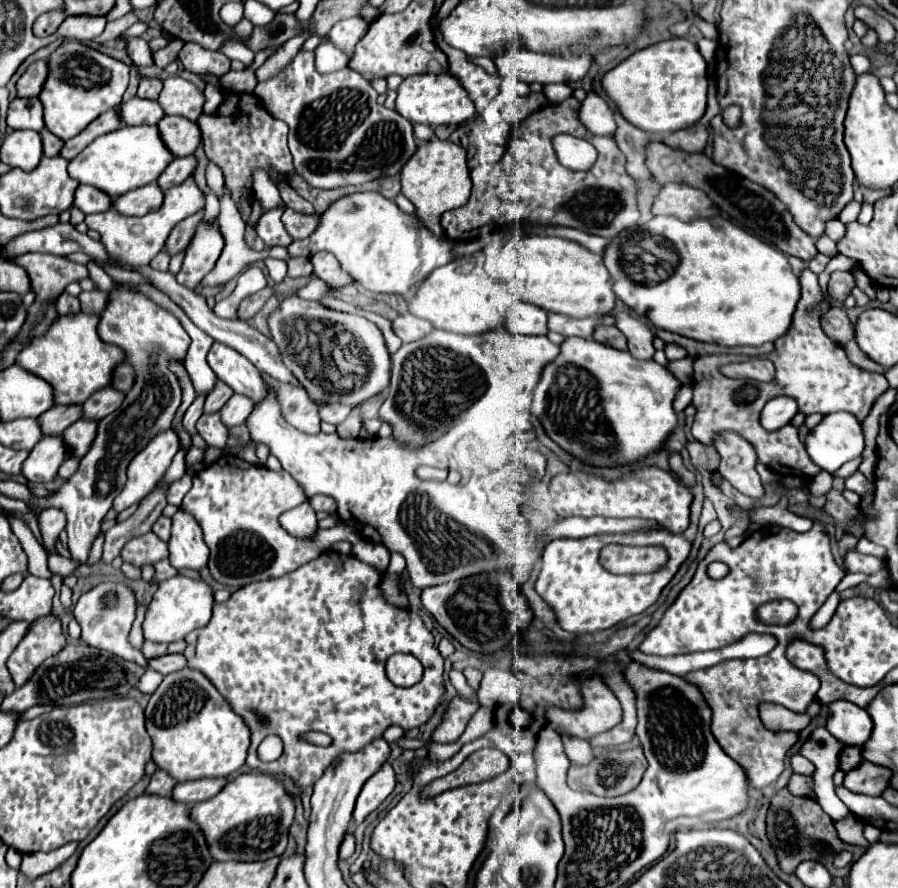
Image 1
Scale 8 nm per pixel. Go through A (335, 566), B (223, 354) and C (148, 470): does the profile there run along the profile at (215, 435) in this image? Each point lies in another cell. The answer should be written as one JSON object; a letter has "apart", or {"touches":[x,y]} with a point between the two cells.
{"A":"apart","B":"apart","C":"apart"}

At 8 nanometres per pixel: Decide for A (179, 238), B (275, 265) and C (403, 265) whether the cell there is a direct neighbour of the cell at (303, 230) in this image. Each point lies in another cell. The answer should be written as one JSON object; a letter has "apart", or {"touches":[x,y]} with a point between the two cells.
{"A":"apart","B":"apart","C":{"touches":[310,233]}}

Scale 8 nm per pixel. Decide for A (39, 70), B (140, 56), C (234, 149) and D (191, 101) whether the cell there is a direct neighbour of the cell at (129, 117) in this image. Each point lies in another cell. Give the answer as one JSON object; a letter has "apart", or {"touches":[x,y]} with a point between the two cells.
{"A":"apart","B":"apart","C":"apart","D":{"touches":[161,106]}}

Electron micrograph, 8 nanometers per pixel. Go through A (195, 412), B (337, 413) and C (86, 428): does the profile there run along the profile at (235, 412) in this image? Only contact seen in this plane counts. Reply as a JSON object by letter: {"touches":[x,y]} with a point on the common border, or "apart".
{"A":"apart","B":"apart","C":"apart"}

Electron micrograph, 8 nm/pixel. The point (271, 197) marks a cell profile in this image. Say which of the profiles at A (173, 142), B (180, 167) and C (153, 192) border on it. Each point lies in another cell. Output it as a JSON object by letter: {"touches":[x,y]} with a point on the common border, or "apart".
{"A":"apart","B":"apart","C":"apart"}

